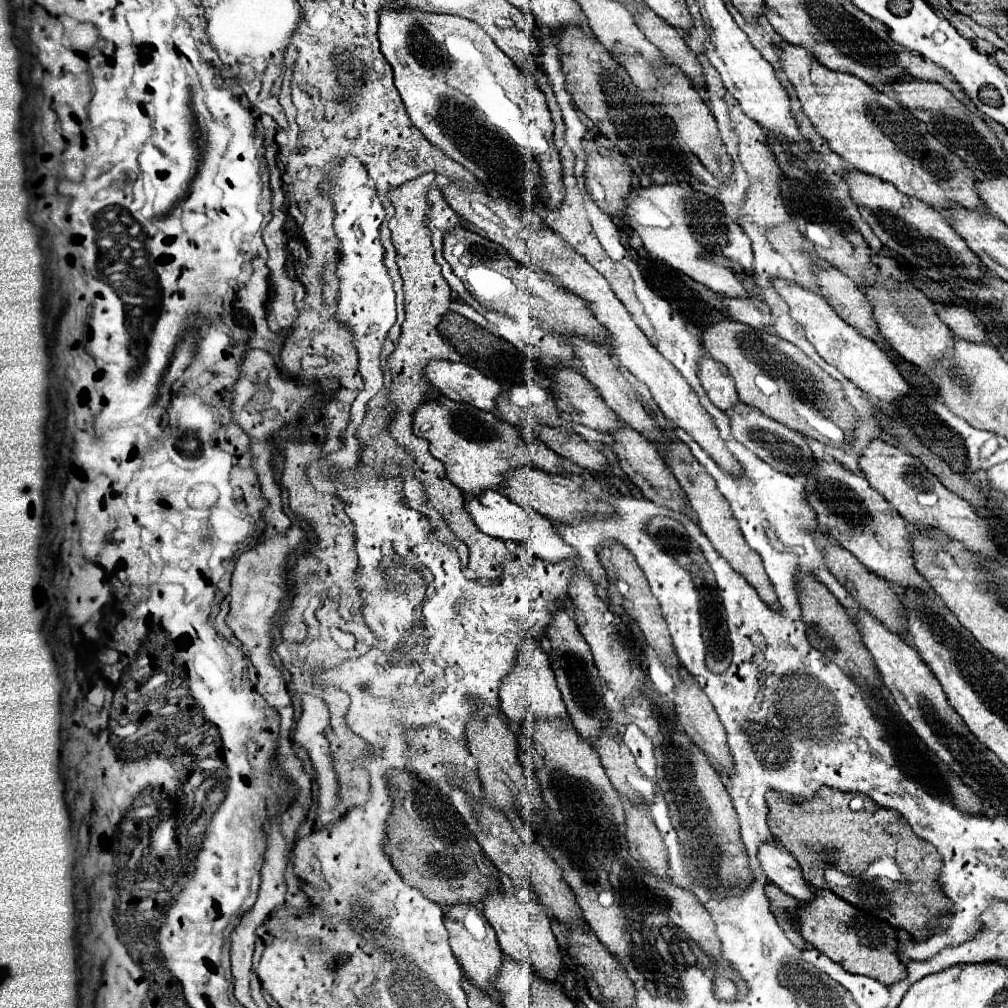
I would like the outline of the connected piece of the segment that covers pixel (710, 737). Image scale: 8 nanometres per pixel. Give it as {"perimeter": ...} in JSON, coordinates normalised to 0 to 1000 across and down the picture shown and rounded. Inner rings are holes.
{"perimeter":[[[678,670],[674,672],[674,678],[670,680],[670,709],[672,709],[672,717],[676,719],[676,723],[688,733],[688,737],[691,737],[691,741],[695,745],[699,745],[699,749],[703,749],[705,759],[715,767],[723,767],[723,741],[721,741],[721,727],[703,695],[703,691],[697,688],[697,684],[693,682],[693,678],[688,674],[688,670]]]}

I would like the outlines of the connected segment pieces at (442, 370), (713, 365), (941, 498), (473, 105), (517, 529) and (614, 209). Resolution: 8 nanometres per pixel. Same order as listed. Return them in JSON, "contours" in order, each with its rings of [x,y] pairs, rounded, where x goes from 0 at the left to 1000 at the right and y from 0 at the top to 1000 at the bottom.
{"contours":[[[[428,356],[422,362],[420,372],[441,394],[469,402],[473,406],[491,408],[489,394],[497,390],[497,384],[489,376],[475,370],[471,364],[465,364],[461,360]]],[[[695,354],[693,356],[693,378],[695,378],[695,384],[699,386],[701,394],[717,408],[723,406],[723,402],[727,402],[727,398],[733,398],[731,396],[731,388],[729,388],[729,382],[727,382],[727,376],[723,374],[721,366],[705,356],[705,354]]],[[[866,436],[856,445],[852,453],[852,463],[862,481],[872,487],[904,521],[910,521],[912,525],[926,523],[934,529],[939,529],[941,533],[957,539],[957,543],[977,549],[977,553],[989,551],[989,543],[981,531],[979,517],[969,513],[965,503],[955,493],[943,489],[918,461],[914,461],[910,453],[894,447],[888,441]]],[[[404,7],[378,9],[374,37],[380,57],[390,66],[392,86],[404,106],[410,124],[430,144],[434,144],[447,158],[455,160],[473,176],[473,180],[487,184],[499,195],[509,195],[515,189],[529,195],[535,193],[533,197],[539,199],[541,205],[551,207],[553,203],[557,203],[557,160],[549,142],[549,120],[541,102],[541,94],[531,78],[513,68],[511,63],[473,23],[453,15],[434,15]]],[[[477,487],[473,493],[465,491],[461,493],[461,507],[467,511],[469,519],[483,531],[499,535],[499,537],[515,537],[515,539],[523,539],[527,543],[527,547],[545,559],[555,559],[555,557],[574,557],[572,547],[563,541],[549,525],[547,517],[539,511],[535,511],[529,505],[519,505],[517,501],[505,497],[499,489],[495,487]]],[[[582,138],[578,142],[578,150],[582,154],[582,166],[580,166],[580,188],[584,191],[584,195],[600,209],[600,211],[618,211],[620,209],[620,191],[624,191],[626,184],[628,184],[628,170],[622,162],[622,158],[608,150],[608,148],[602,148],[598,146],[594,140],[590,138]]]]}

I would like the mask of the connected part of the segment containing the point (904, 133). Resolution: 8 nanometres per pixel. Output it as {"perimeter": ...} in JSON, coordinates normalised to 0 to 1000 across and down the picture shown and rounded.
{"perimeter":[[[773,41],[769,43],[769,51],[773,53],[777,72],[789,86],[797,112],[822,146],[840,162],[886,182],[894,191],[910,195],[932,209],[938,195],[953,199],[957,207],[977,207],[973,199],[969,199],[969,189],[965,188],[965,170],[959,168],[957,162],[936,142],[932,142],[920,130],[918,122],[910,120],[910,116],[906,116],[886,96],[844,72],[820,68],[797,47]]]}

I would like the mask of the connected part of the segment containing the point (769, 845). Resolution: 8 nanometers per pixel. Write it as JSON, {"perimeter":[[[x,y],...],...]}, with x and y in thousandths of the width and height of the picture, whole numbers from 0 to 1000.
{"perimeter":[[[769,834],[757,836],[751,844],[751,852],[753,852],[755,862],[761,868],[761,872],[765,876],[769,876],[773,882],[777,882],[779,886],[783,886],[785,890],[789,890],[791,894],[797,894],[797,896],[807,892],[805,880],[795,870],[795,862],[793,862],[789,850],[781,842],[777,842],[773,836],[769,836]]]}

